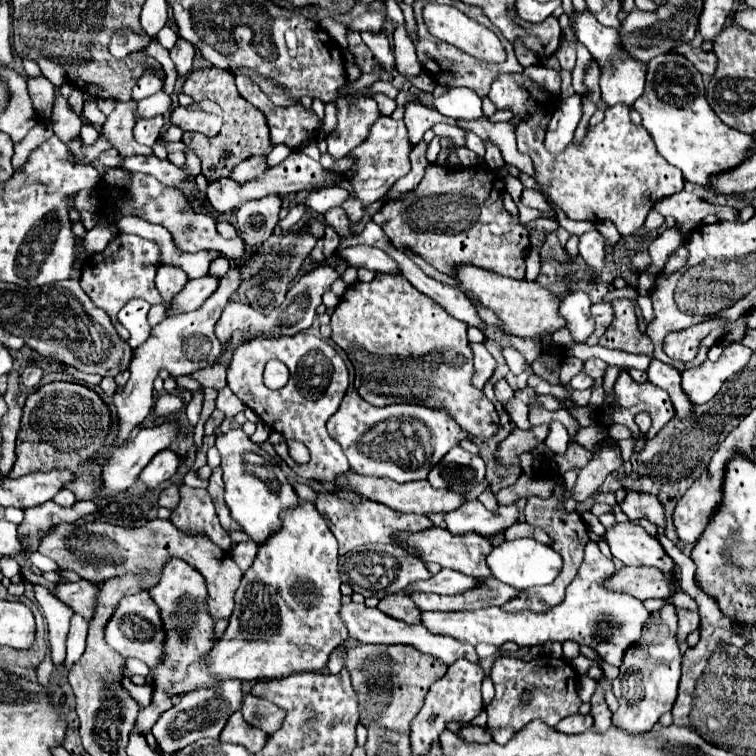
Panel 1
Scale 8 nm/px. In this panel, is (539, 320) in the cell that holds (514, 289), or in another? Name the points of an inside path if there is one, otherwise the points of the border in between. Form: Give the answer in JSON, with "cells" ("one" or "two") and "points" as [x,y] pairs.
{"cells":"one","points":[[527,315]]}

